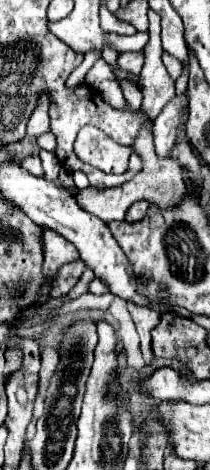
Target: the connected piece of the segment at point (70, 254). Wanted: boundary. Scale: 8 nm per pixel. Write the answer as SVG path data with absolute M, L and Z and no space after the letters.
M43 228L43 242L47 244L45 246L45 274L47 276L53 276L61 264L79 258L77 248L73 248L69 240L65 240L57 232L51 232L49 228Z

